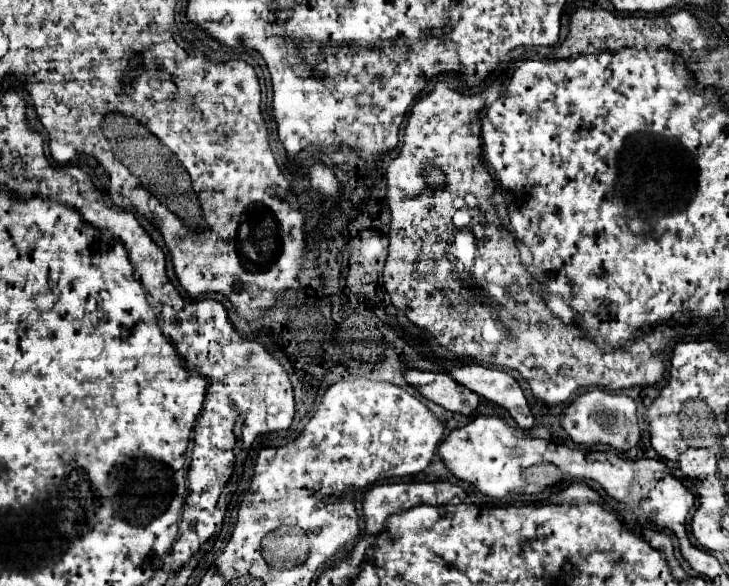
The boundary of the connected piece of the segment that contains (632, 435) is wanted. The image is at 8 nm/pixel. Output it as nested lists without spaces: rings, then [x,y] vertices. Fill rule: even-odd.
[[[592,389],[578,395],[560,415],[562,429],[570,435],[574,443],[584,447],[612,447],[616,451],[630,451],[640,441],[640,427],[636,417],[636,403],[626,393],[610,393],[602,389]]]

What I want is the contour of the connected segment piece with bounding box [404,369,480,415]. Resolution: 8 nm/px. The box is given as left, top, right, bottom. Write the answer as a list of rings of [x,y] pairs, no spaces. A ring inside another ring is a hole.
[[[406,369],[404,379],[422,397],[434,401],[436,405],[442,405],[448,411],[470,415],[480,405],[480,397],[470,389],[466,389],[464,385],[456,383],[448,373]]]

